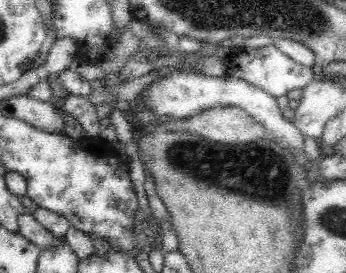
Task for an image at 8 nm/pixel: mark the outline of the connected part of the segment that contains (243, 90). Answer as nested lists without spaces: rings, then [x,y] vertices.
[[[164,65],[151,71],[153,76],[152,82],[150,82],[147,88],[141,93],[142,102],[146,109],[150,109],[160,119],[168,118],[176,120],[188,120],[188,118],[192,118],[192,116],[196,116],[198,113],[216,108],[244,109],[244,112],[248,113],[252,118],[255,118],[265,128],[269,138],[275,138],[275,140],[279,140],[279,144],[281,144],[282,147],[285,146],[285,148],[289,148],[297,162],[302,166],[310,166],[310,161],[300,155],[300,150],[302,150],[302,146],[304,146],[302,133],[294,127],[294,123],[292,123],[291,120],[288,121],[288,119],[282,117],[282,109],[277,106],[275,99],[270,94],[238,78],[232,78],[230,76],[206,76],[206,74],[202,74],[201,72],[186,74],[185,70],[177,70],[177,68],[176,66]]]

